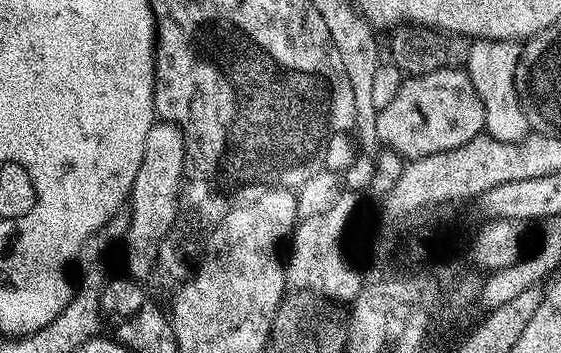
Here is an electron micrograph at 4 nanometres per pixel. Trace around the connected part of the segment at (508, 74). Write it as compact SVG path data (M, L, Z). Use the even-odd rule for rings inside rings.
M474 39L467 49L465 71L485 110L484 131L486 135L507 143L521 141L530 133L528 119L521 110L515 82L520 50L521 46L516 41L489 39Z

